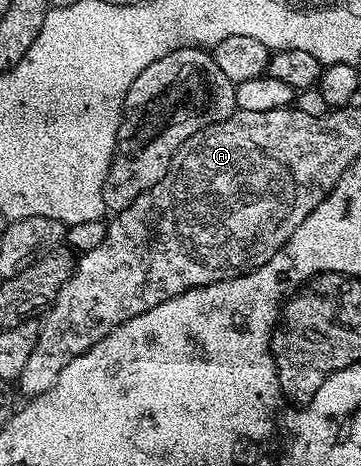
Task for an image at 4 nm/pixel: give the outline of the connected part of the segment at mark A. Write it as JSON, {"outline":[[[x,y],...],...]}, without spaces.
{"outline":[[[286,108],[265,112],[247,112],[236,109],[235,113],[230,114],[225,120],[201,128],[193,136],[189,136],[189,140],[180,144],[175,155],[171,157],[171,163],[165,176],[161,176],[161,180],[157,180],[157,184],[153,184],[153,188],[149,188],[144,194],[137,196],[137,200],[133,200],[133,204],[129,204],[129,208],[118,211],[112,217],[115,219],[107,222],[104,240],[92,251],[85,251],[78,255],[71,279],[65,284],[65,288],[61,288],[55,301],[42,315],[44,318],[43,323],[39,326],[39,338],[37,334],[29,352],[29,364],[25,364],[25,368],[17,380],[17,390],[24,394],[24,399],[30,400],[41,396],[43,391],[54,382],[55,377],[61,372],[61,368],[65,368],[65,364],[69,364],[69,360],[73,360],[79,354],[84,354],[94,342],[99,342],[110,330],[116,330],[121,324],[125,324],[125,320],[129,320],[133,316],[141,316],[141,312],[149,312],[149,308],[157,308],[157,304],[161,304],[181,292],[191,290],[194,286],[207,286],[210,282],[219,282],[223,278],[236,278],[239,274],[247,274],[251,270],[257,269],[258,266],[263,266],[287,243],[289,236],[293,236],[293,232],[297,232],[301,220],[305,220],[305,216],[309,216],[313,212],[313,208],[317,208],[317,204],[321,204],[323,197],[334,188],[342,175],[339,170],[335,170],[335,166],[331,166],[331,162],[327,162],[327,122],[315,122],[319,116],[318,113],[306,113],[303,110],[295,109]]]}

